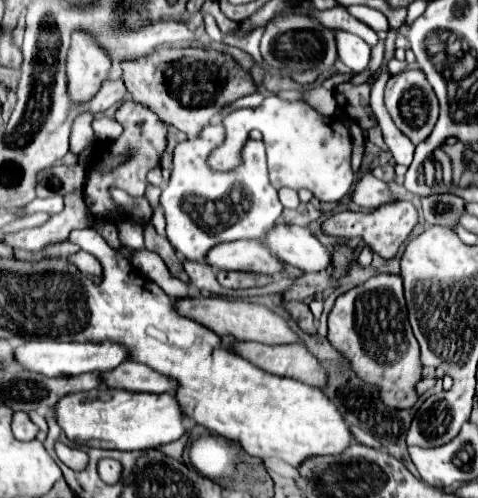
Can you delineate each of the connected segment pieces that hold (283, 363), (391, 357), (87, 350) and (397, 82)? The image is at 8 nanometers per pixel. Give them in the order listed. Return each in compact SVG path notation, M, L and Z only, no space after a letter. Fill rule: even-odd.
M239 342L233 344L231 350L269 374L295 378L319 388L327 382L327 374L323 368L319 368L315 356L311 356L311 352L307 352L307 348L301 344L267 346L259 342Z
M375 274L371 276L365 284L351 288L349 292L341 294L329 314L329 342L335 346L337 352L341 352L349 364L351 370L357 374L367 384L377 386L379 390L379 400L383 400L385 406L389 408L411 408L417 402L417 392L415 392L415 382L421 378L423 364L419 360L419 344L411 332L409 320L407 320L407 308L405 308L405 298L403 298L403 282L401 276L397 274Z
M33 340L15 348L17 364L21 364L21 368L29 372L37 372L43 376L77 376L83 372L105 372L117 368L117 364L121 364L127 358L129 352L123 346L111 342L79 344L79 342L59 342L59 340Z
M411 68L411 70L405 70L397 76L391 76L387 80L387 86L385 86L385 106L393 118L393 122L399 126L401 132L405 132L405 136L411 138L413 144L419 144L421 140L425 140L435 122L437 122L437 116L439 116L439 102L437 102L437 96L431 88L431 84L427 82L427 76L423 70L419 68Z

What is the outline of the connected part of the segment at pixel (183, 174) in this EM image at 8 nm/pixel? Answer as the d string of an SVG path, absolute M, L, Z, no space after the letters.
M223 124L205 126L195 138L183 140L173 152L173 172L161 194L167 220L167 238L177 252L189 260L203 260L209 248L241 238L261 238L281 216L277 190L269 182L265 146L261 140L247 140L241 162L233 170L219 172L209 168L209 154L225 140Z

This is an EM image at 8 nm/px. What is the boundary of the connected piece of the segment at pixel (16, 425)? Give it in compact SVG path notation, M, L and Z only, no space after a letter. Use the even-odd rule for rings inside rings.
M15 412L11 426L13 426L13 434L17 440L35 440L35 436L39 432L37 424L31 422L27 412Z

